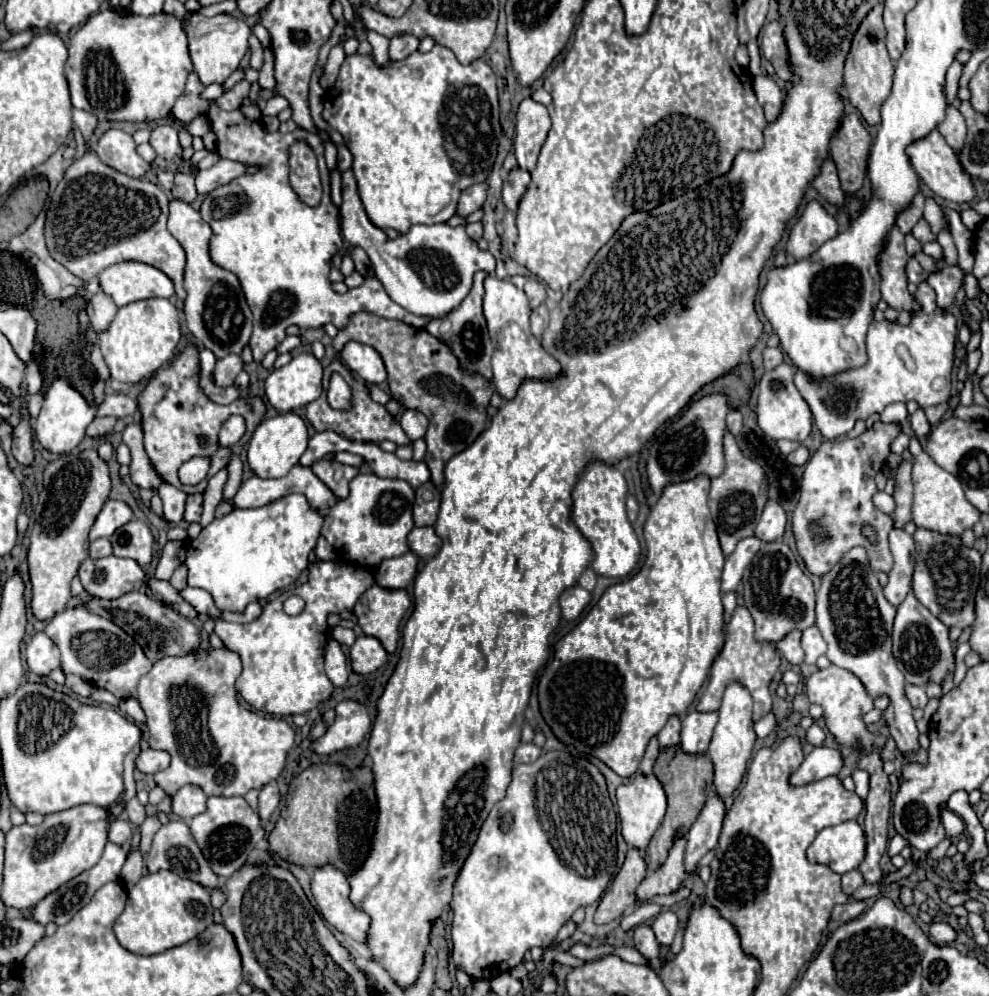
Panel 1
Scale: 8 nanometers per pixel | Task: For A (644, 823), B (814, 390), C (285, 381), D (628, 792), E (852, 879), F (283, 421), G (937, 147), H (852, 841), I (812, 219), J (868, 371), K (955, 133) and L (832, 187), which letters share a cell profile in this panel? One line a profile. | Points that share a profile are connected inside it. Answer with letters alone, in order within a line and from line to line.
A D
B J
C
E
F
G
H
I
K
L

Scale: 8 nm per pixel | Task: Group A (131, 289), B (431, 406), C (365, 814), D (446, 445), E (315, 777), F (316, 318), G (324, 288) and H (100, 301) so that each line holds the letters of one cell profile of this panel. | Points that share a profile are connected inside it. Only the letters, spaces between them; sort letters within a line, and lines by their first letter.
A
B D
C E
F G
H

